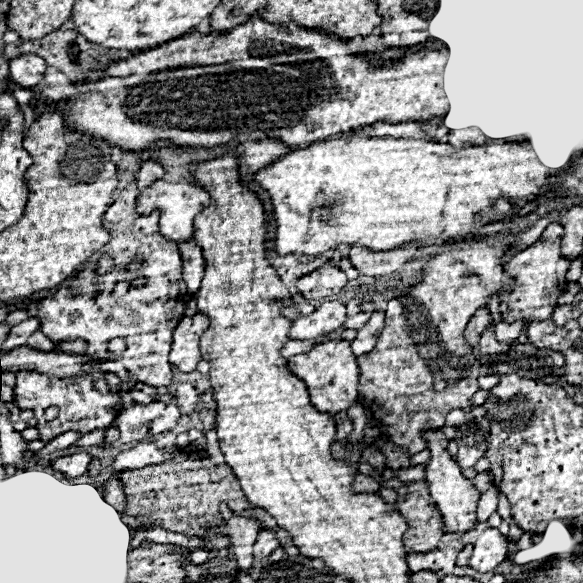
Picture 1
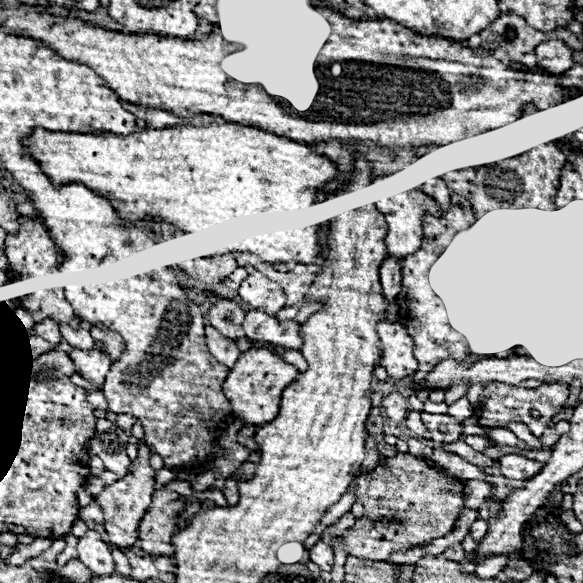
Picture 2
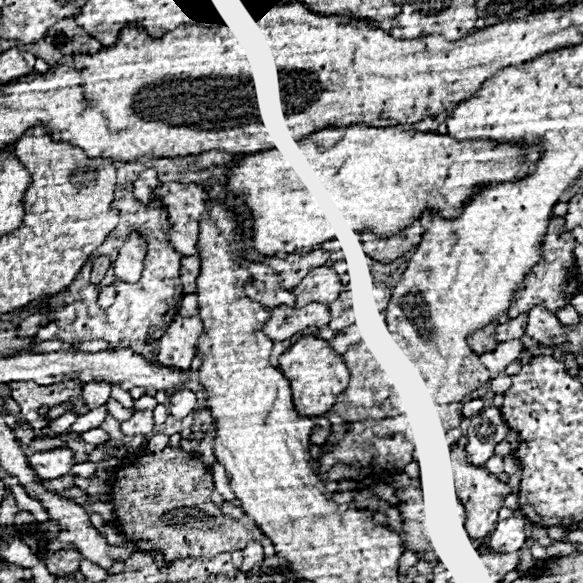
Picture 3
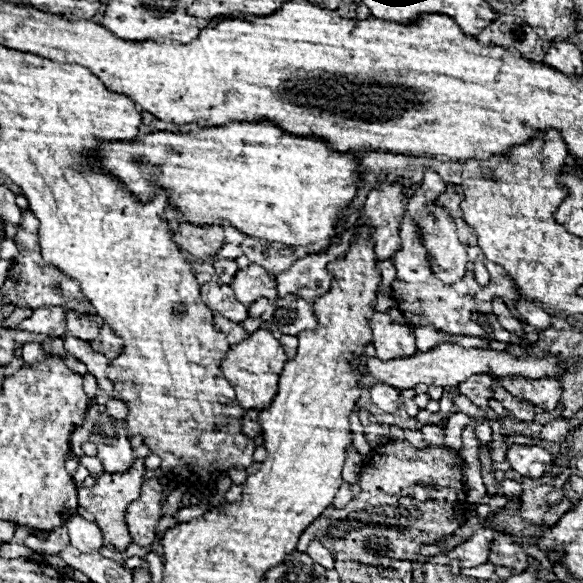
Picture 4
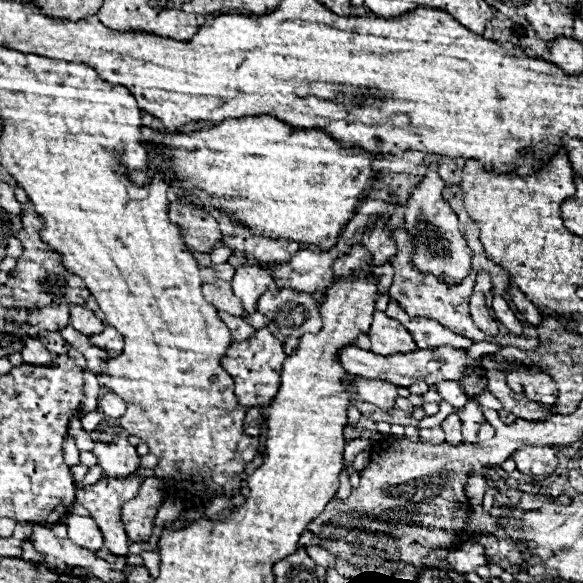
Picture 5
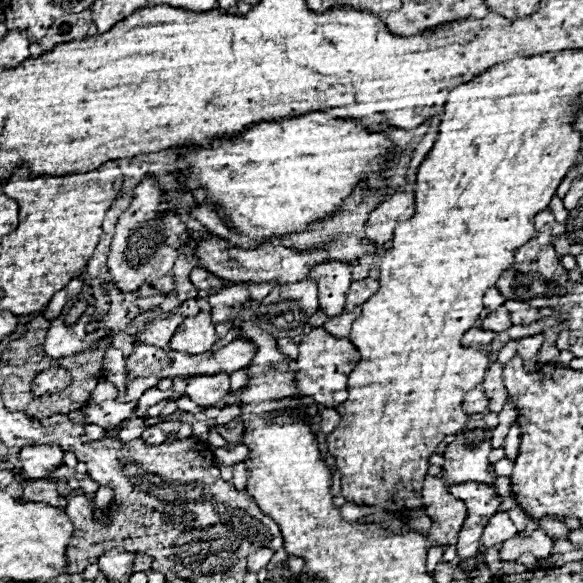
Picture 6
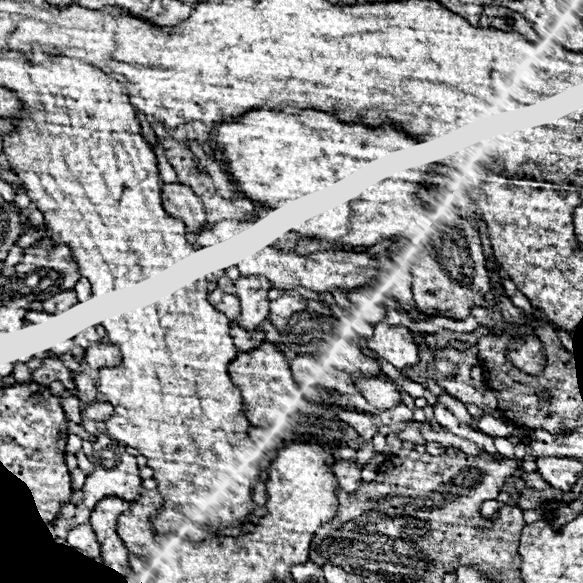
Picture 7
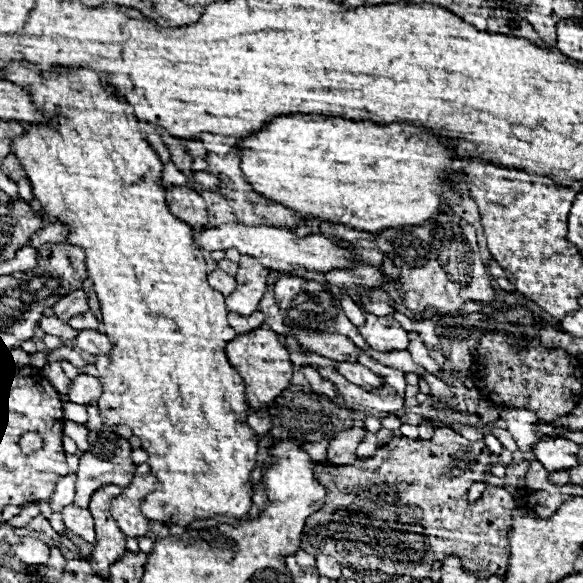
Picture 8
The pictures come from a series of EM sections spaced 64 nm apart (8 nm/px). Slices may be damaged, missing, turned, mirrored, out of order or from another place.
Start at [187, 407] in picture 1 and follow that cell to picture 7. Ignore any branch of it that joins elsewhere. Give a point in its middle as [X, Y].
[380, 396]

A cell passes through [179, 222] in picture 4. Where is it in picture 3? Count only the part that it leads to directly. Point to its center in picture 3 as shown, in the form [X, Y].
[386, 250]

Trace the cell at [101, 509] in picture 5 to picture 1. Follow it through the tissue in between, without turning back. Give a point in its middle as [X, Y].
[455, 497]

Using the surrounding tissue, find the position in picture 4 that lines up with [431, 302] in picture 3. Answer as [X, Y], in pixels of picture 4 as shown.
[158, 305]

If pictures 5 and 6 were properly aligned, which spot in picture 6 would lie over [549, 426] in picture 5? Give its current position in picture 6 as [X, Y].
[33, 426]

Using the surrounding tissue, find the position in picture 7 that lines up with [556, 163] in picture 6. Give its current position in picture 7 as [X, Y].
[22, 163]

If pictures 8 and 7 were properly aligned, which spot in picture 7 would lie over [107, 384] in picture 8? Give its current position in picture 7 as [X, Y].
[110, 400]

